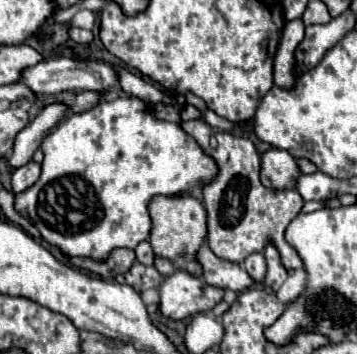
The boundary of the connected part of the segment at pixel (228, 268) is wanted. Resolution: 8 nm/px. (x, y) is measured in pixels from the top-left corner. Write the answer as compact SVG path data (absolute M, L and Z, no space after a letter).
M207 243L201 245L197 259L203 265L203 279L213 287L219 287L223 291L241 293L241 291L257 285L257 281L253 277L249 277L249 273L239 263L231 263L231 261L217 257L209 249Z

